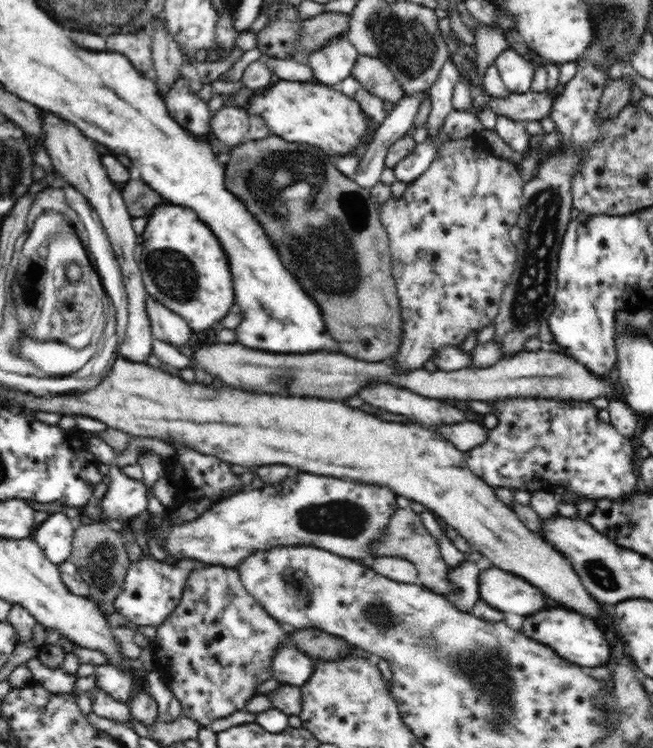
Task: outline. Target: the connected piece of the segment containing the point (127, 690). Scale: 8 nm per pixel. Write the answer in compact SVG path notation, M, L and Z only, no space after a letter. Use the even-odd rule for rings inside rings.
M106 663L95 666L95 686L108 693L112 698L125 702L136 692L136 681L132 675L124 673L118 667Z

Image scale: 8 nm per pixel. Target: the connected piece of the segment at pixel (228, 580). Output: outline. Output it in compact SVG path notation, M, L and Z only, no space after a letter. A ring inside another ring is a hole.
M203 565L194 568L186 578L186 586L177 610L170 619L157 628L152 642L156 654L156 666L166 678L169 689L181 704L182 716L200 725L210 725L216 718L224 718L236 710L245 710L246 703L256 696L256 688L272 679L272 656L278 648L291 645L288 628L265 612L263 606L242 584L236 568L222 565Z

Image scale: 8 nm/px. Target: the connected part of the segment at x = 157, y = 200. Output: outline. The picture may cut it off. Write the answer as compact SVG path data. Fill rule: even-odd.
M130 179L120 186L121 195L129 213L133 217L148 216L156 205L166 202L153 188L142 179Z

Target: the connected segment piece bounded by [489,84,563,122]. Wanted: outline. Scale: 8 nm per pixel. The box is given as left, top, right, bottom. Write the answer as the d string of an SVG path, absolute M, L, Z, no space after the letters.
M558 84L554 92L510 93L505 98L491 97L489 107L497 116L505 116L516 121L539 121L549 118L553 100L562 92L563 85Z

